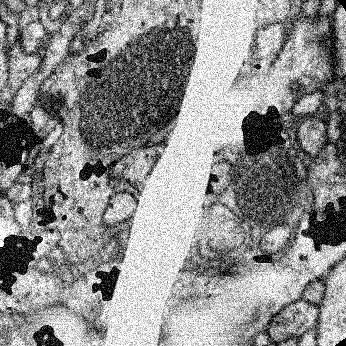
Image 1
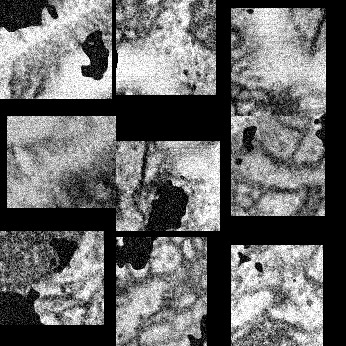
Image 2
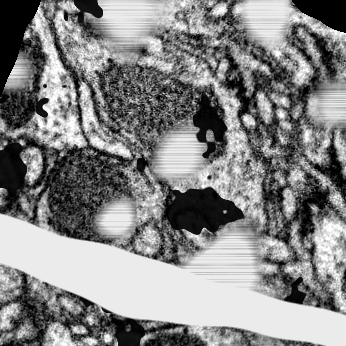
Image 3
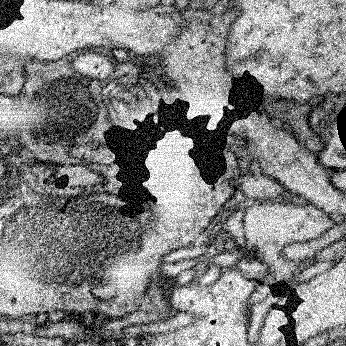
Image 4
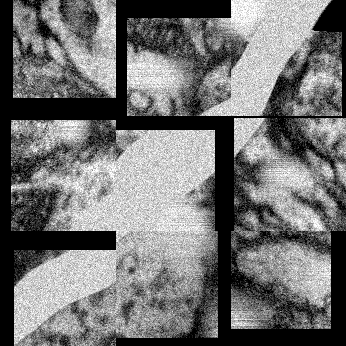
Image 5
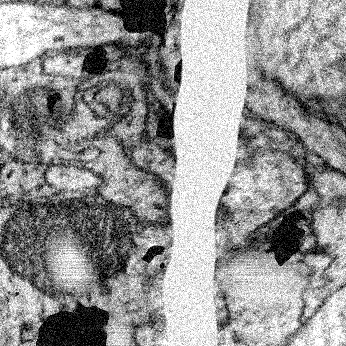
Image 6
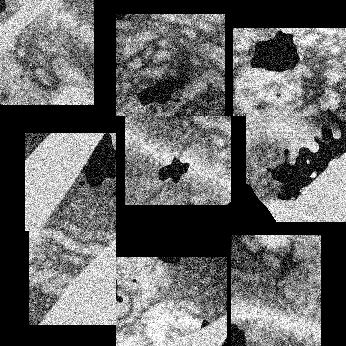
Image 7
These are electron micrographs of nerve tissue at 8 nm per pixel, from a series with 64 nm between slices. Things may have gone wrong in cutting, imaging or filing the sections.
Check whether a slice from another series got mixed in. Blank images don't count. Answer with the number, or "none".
5

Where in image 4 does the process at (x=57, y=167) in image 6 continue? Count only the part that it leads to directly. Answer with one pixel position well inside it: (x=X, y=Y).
(x=73, y=176)

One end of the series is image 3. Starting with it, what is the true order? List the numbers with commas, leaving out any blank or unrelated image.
3, 7, 1, 4, 6, 2

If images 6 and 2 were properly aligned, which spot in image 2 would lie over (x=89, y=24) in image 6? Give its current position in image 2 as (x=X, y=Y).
(x=150, y=287)

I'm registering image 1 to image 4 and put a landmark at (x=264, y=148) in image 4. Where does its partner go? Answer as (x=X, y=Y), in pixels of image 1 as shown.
(x=55, y=283)

